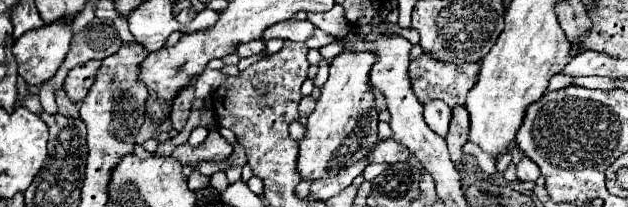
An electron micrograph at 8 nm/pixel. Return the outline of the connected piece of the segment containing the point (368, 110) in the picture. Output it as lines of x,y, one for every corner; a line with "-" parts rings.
343,50
331,60
329,80
321,88
317,106
307,120
307,134
299,142
297,166
303,180
337,176
345,166
363,160
363,156
377,144
379,112
375,108
375,88
369,80
373,62
375,54
355,50

